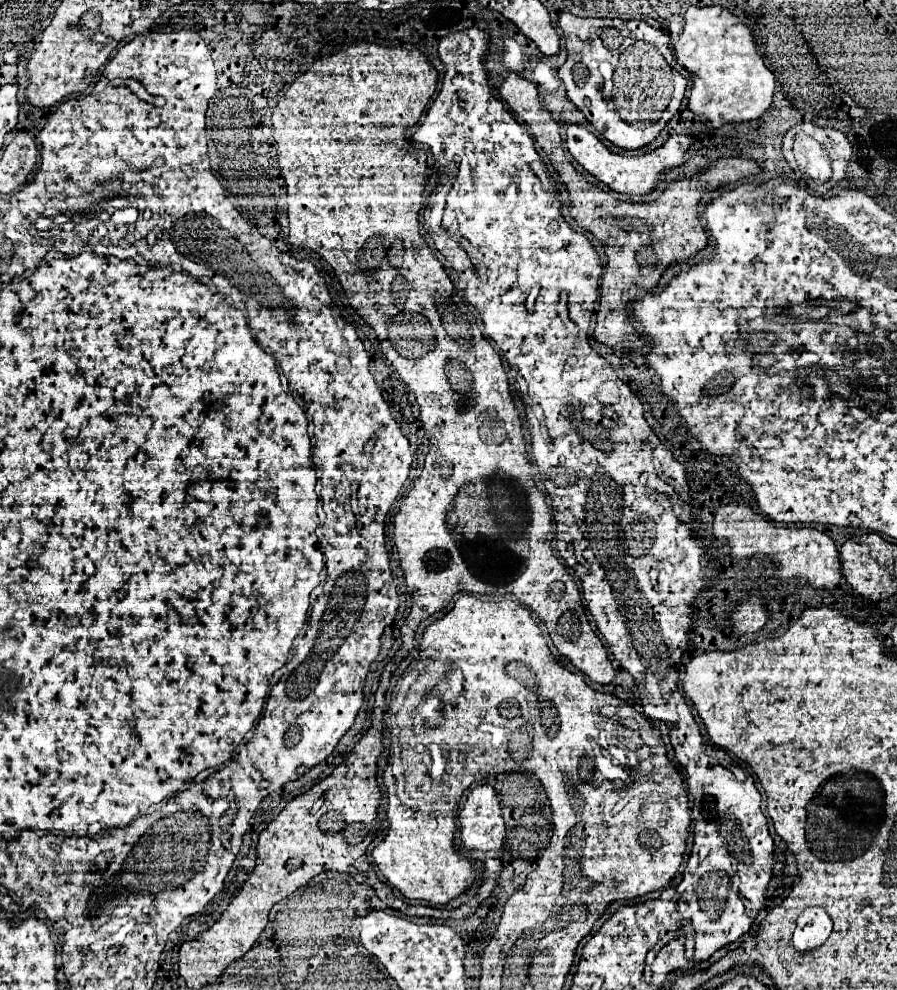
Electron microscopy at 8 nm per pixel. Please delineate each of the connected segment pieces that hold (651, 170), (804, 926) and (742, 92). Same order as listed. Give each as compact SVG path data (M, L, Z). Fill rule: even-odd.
M567 126L567 148L571 156L599 182L607 184L613 192L627 194L627 196L643 196L657 188L657 180L663 172L673 170L681 164L685 164L685 152L689 146L695 144L695 136L673 135L657 150L645 154L645 156L619 156L609 152L597 138L591 134L585 126Z
M821 906L805 908L797 918L797 928L793 932L793 948L797 952L809 952L823 946L827 934L831 934L831 918Z
M691 6L685 12L685 28L675 42L675 58L681 68L689 70L693 80L687 108L707 122L711 130L721 128L725 122L749 122L761 118L773 104L775 78L757 54L749 28L721 6Z

